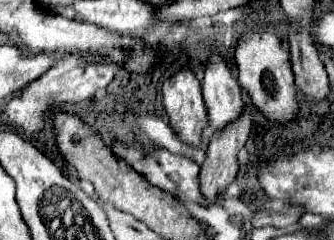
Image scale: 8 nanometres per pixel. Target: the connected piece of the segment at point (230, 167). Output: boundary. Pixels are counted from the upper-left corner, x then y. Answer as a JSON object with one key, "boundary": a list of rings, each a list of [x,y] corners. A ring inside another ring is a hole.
{"boundary":[[[245,111],[241,119],[231,123],[225,131],[215,133],[207,147],[207,159],[201,165],[201,193],[213,199],[237,175],[237,153],[245,145],[251,131],[251,115]]]}

